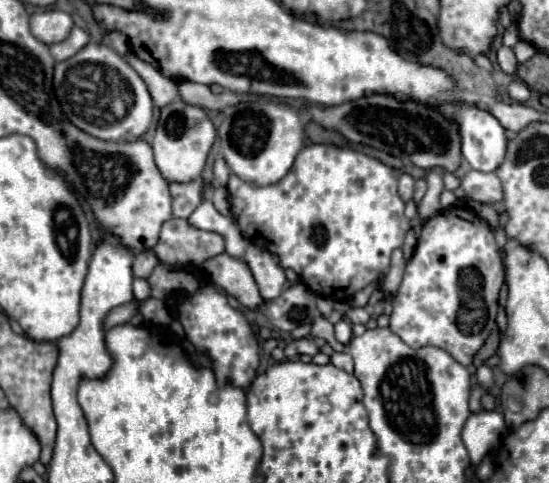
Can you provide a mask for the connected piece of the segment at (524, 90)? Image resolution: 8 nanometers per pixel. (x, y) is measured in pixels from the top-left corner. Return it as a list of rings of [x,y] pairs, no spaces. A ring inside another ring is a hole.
[[[515,80],[515,82],[511,82],[511,86],[509,86],[509,96],[513,98],[513,102],[525,102],[525,100],[531,96],[531,92],[529,92],[529,88],[525,86],[523,80]]]

